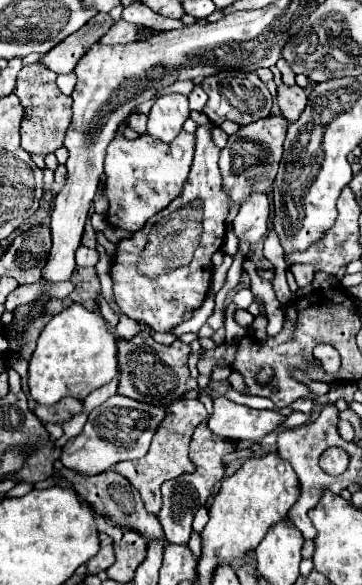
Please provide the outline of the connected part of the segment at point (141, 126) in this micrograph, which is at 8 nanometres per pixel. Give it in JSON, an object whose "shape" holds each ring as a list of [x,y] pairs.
{"shape":[[[135,113],[135,115],[131,115],[131,117],[127,119],[129,129],[137,131],[139,135],[143,135],[143,133],[145,133],[145,123],[147,123],[147,115],[143,115],[143,113]]]}

